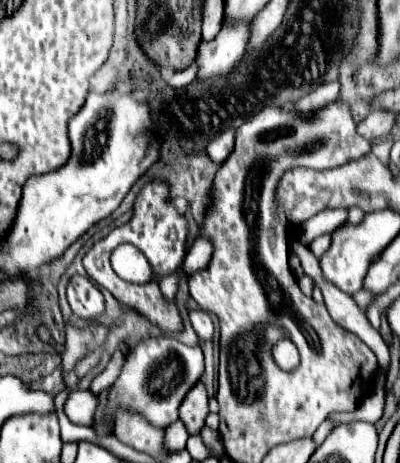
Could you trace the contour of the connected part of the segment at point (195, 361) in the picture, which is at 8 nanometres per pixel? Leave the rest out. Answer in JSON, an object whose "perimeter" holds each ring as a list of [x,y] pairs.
{"perimeter":[[[164,335],[140,341],[136,347],[130,349],[122,373],[112,383],[106,413],[118,407],[132,407],[138,413],[142,413],[148,421],[152,421],[152,425],[168,427],[172,421],[178,419],[178,405],[184,399],[184,393],[188,393],[188,389],[200,379],[202,371],[204,359],[202,349],[198,345],[188,347],[178,339]]]}

